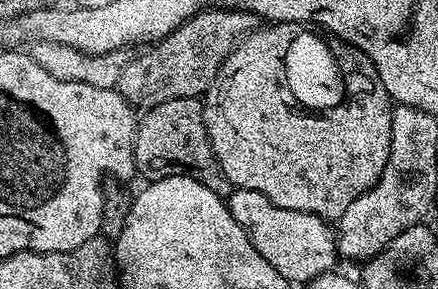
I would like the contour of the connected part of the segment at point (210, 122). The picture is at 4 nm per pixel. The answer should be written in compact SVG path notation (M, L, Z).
M264 26L249 32L237 44L226 62L222 62L214 82L202 97L206 134L214 154L233 188L258 190L258 194L266 194L274 206L336 222L350 202L354 202L379 181L390 158L394 101L388 95L386 86L382 86L374 65L364 58L360 64L360 80L348 80L343 71L337 74L336 102L330 106L310 106L302 102L298 92L292 90L292 84L288 84L286 76L282 76L280 92L266 102L260 98L258 40L264 40Z

